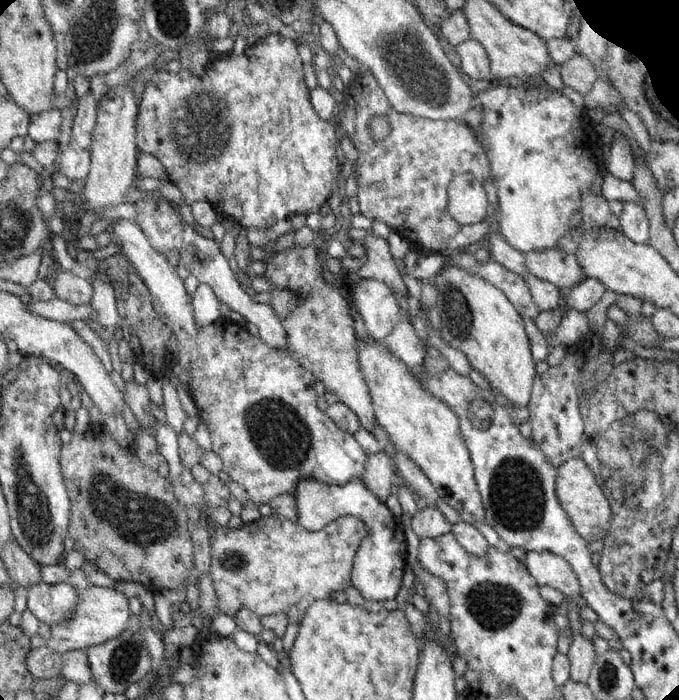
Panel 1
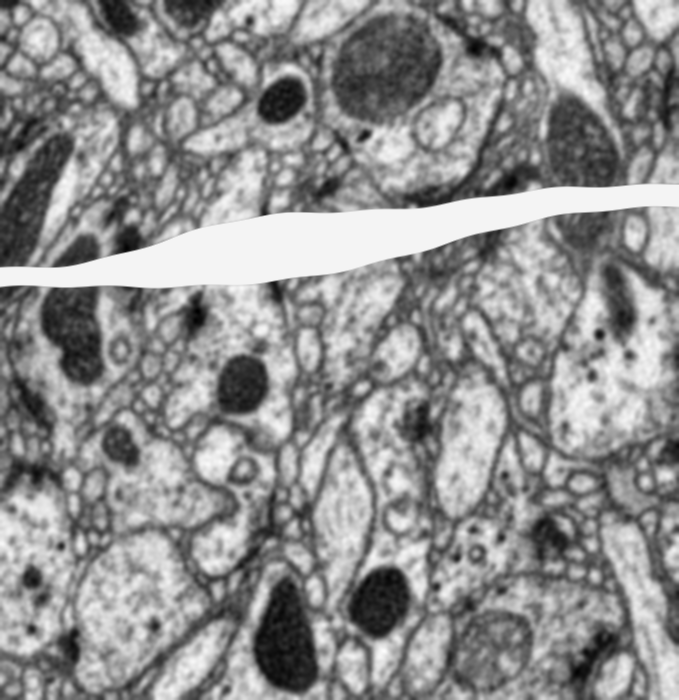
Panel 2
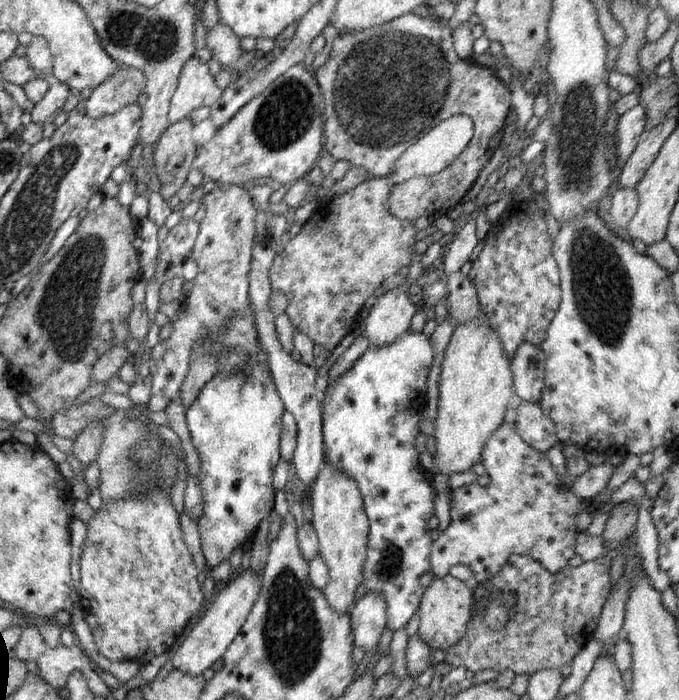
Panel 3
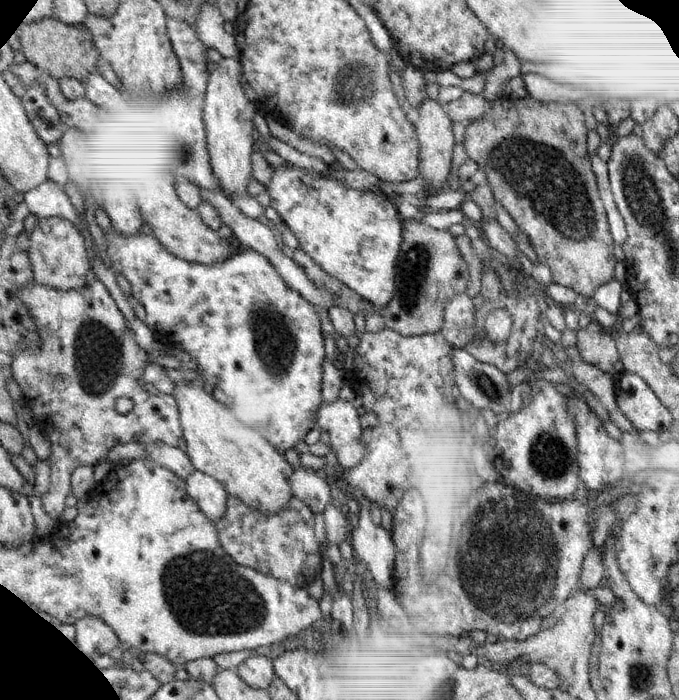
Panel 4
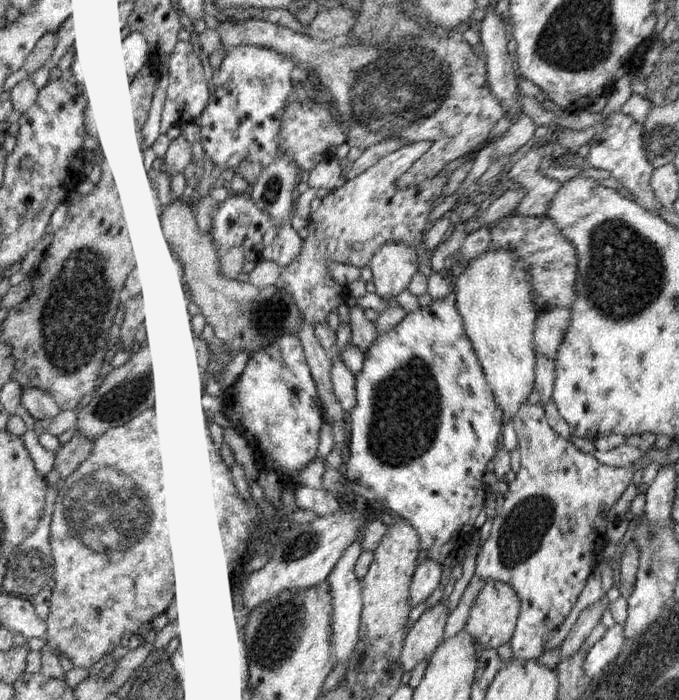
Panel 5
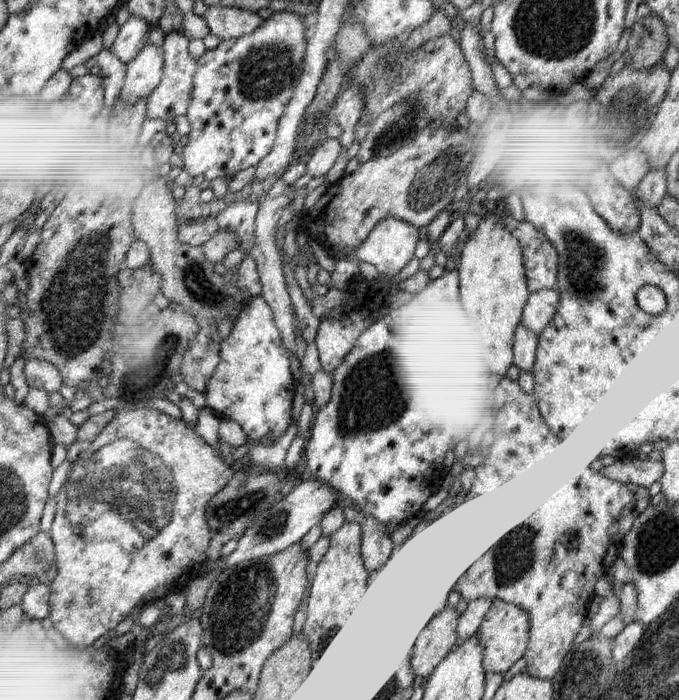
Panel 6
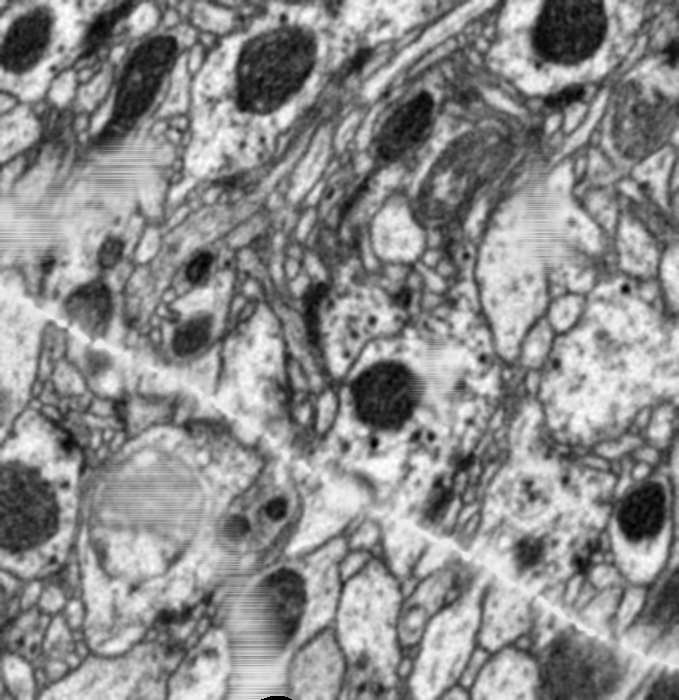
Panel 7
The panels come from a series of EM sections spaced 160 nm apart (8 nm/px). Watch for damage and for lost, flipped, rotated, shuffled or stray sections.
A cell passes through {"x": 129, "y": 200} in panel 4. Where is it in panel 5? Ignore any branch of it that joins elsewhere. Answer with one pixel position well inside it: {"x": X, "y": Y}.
{"x": 427, "y": 578}

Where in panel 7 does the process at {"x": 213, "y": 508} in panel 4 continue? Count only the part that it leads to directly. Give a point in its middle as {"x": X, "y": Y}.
{"x": 563, "y": 313}

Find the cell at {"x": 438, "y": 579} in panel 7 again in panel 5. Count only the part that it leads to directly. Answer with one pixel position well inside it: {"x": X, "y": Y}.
{"x": 428, "y": 633}

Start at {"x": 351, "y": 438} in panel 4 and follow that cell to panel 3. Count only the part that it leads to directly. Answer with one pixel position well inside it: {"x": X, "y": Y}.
{"x": 392, "y": 318}

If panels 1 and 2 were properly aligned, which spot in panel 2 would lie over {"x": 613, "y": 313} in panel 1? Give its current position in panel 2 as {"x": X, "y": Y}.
{"x": 567, "y": 531}

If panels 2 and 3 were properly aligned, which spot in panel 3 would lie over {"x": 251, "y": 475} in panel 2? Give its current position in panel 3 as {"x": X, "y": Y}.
{"x": 246, "y": 460}

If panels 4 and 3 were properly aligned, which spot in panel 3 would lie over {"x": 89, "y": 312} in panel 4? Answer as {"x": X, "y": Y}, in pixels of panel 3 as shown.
{"x": 476, "y": 554}

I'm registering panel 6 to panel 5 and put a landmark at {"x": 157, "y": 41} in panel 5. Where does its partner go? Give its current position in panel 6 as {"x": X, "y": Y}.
{"x": 146, "y": 43}

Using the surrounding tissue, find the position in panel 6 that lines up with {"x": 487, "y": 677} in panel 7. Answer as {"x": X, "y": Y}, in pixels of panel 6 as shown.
{"x": 501, "y": 693}

